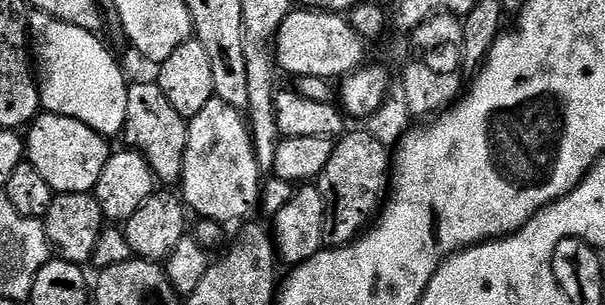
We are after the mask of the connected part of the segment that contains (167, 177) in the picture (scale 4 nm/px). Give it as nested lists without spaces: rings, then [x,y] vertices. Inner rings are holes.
[[[156,82],[149,84],[129,84],[127,94],[127,118],[125,119],[125,131],[123,140],[126,140],[128,147],[134,152],[143,154],[147,158],[147,166],[151,166],[154,177],[161,180],[162,185],[169,186],[172,182],[180,181],[183,168],[183,158],[187,148],[187,134],[189,125],[186,117],[171,106],[171,101],[159,90]]]

